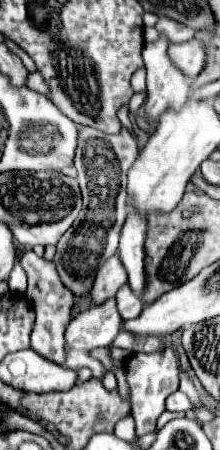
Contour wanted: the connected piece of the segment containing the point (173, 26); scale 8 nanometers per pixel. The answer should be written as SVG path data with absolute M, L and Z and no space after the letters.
M160 17L158 23L156 23L156 29L158 29L160 33L168 35L168 39L170 39L172 43L188 41L188 39L192 39L194 33L196 33L196 31L190 29L188 25L182 25L182 23L178 23L178 21L174 21L174 19L168 19L168 17Z

